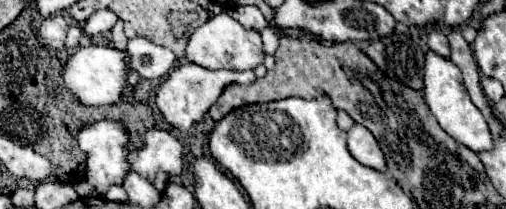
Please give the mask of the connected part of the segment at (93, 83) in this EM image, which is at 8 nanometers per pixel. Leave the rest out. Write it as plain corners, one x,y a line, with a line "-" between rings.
88,45
76,49
76,53
64,65
64,81
72,95
86,105
116,105
124,101
124,87
130,83
134,89
140,85
140,75
128,67
130,57
110,45

